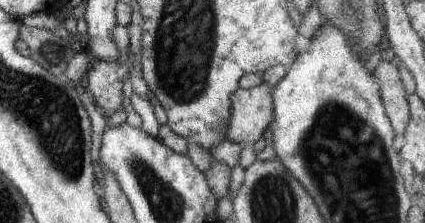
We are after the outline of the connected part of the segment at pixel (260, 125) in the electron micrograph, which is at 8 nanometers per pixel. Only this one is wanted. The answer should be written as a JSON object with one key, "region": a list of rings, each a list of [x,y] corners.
{"region":[[[266,81],[251,89],[240,89],[231,97],[231,114],[225,138],[243,148],[267,136],[273,122],[273,101]]]}

